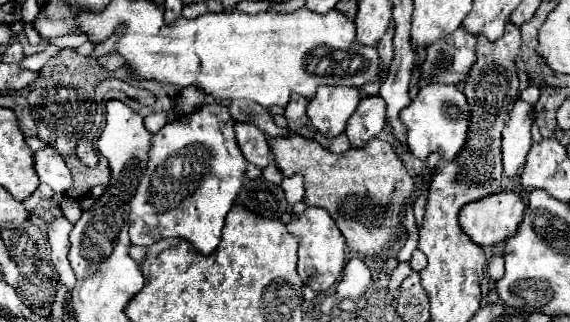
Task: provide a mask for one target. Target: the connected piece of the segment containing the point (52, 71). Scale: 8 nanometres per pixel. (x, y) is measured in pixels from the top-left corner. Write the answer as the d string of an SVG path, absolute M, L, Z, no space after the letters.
M62 50L58 56L50 58L42 70L38 72L38 80L32 82L28 88L20 90L18 94L24 96L32 108L32 118L38 126L38 138L46 144L58 148L62 158L66 160L68 168L72 170L72 186L66 190L68 200L78 200L86 196L94 186L106 186L110 182L110 168L88 168L76 156L78 140L88 136L94 128L94 114L96 110L90 106L96 102L94 88L98 82L110 78L108 70L102 70L96 60L88 60L80 56L76 50Z

